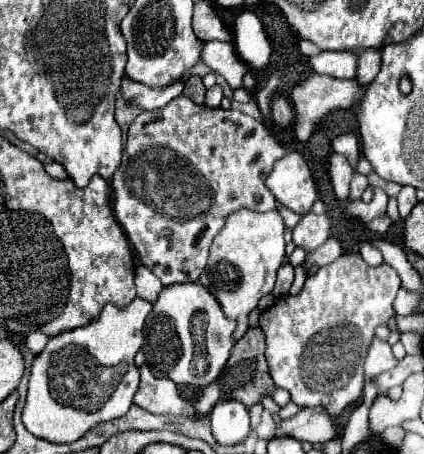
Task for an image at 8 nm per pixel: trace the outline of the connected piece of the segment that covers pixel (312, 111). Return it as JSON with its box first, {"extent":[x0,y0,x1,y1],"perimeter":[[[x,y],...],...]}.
{"extent":[290,74,368,142],"perimeter":[[[310,74],[306,80],[298,82],[290,92],[290,100],[292,100],[294,112],[296,112],[296,122],[292,126],[296,138],[306,142],[310,138],[310,134],[314,132],[318,120],[324,114],[328,114],[334,108],[350,108],[354,102],[364,98],[366,90],[368,88],[362,86],[358,80],[338,80],[338,78],[330,78],[330,76],[322,76],[322,74]]]}

